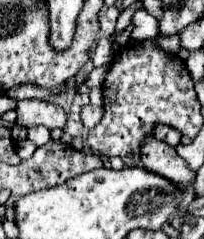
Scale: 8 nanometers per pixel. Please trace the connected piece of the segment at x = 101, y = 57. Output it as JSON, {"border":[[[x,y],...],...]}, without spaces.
{"border":[[[101,38],[97,40],[95,44],[95,50],[93,50],[93,56],[91,56],[91,62],[95,68],[111,62],[113,58],[113,50],[111,50],[111,38]]]}

